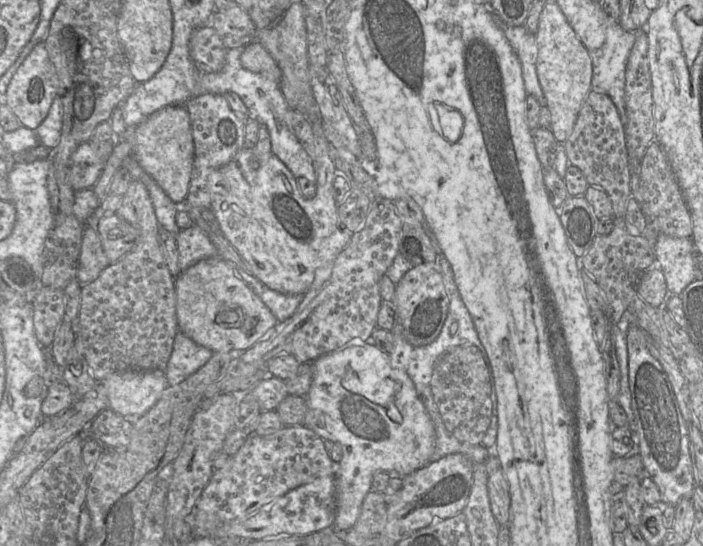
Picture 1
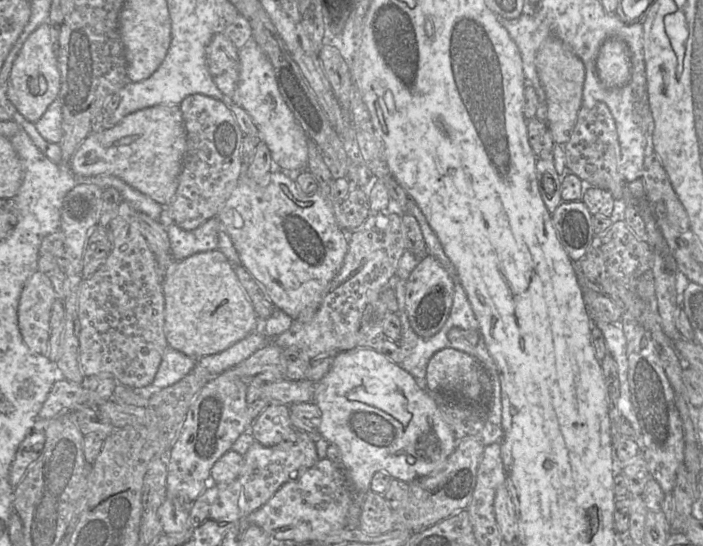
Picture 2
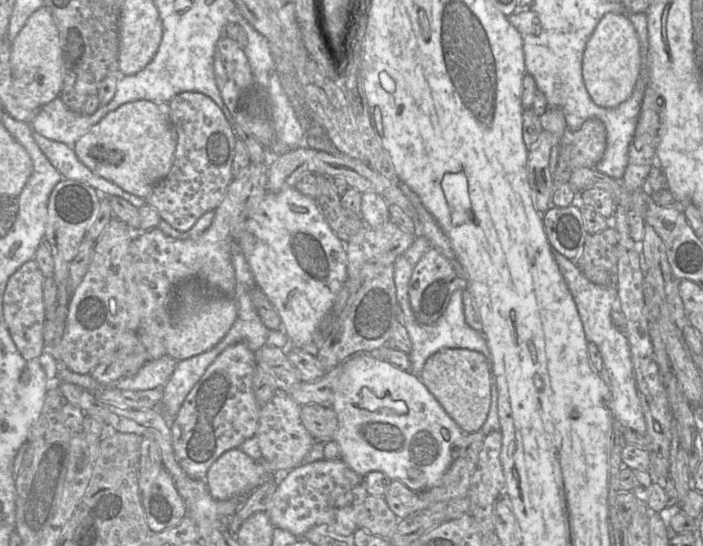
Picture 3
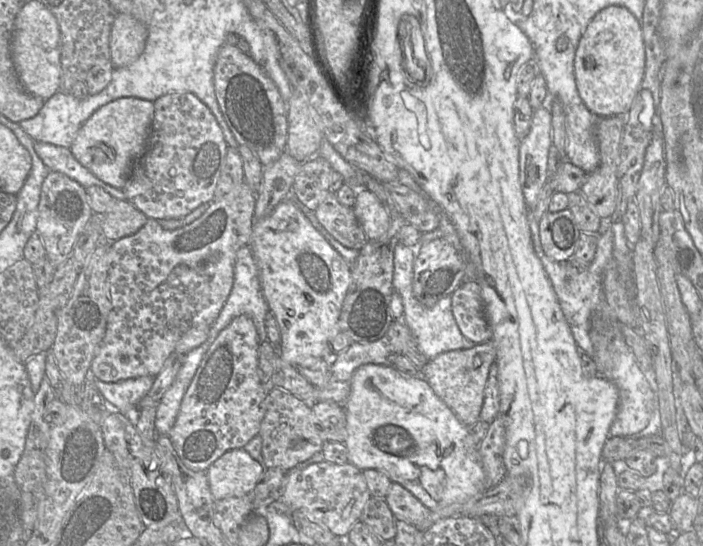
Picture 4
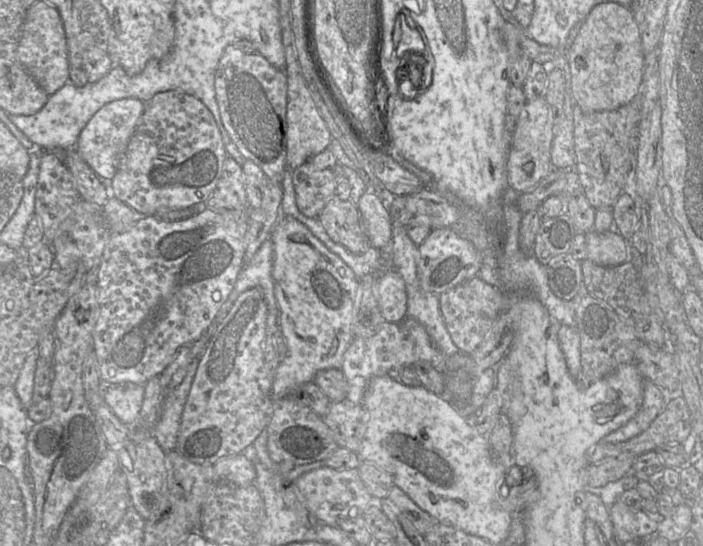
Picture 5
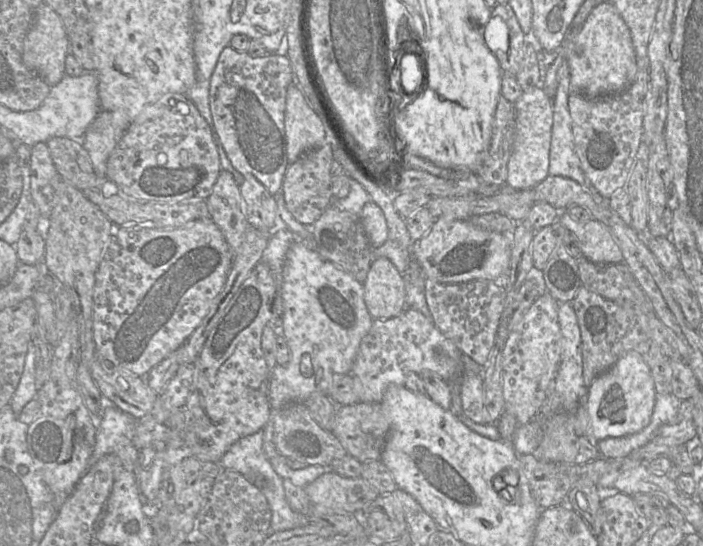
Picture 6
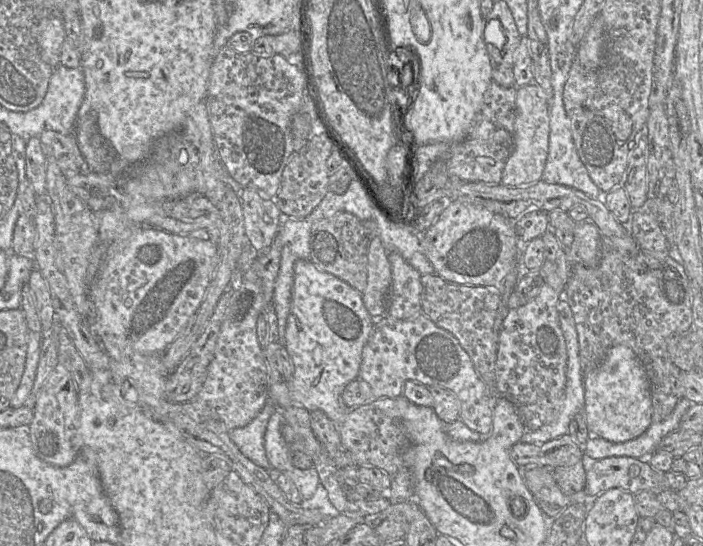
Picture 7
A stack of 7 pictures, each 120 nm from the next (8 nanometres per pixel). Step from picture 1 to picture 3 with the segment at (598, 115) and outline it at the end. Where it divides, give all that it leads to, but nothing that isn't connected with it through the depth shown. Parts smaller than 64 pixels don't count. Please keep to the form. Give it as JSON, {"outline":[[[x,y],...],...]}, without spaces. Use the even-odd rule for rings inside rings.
{"outline":[[[597,118],[586,120],[575,131],[567,131],[559,141],[561,159],[570,171],[578,168],[595,168],[606,149],[606,128]]]}

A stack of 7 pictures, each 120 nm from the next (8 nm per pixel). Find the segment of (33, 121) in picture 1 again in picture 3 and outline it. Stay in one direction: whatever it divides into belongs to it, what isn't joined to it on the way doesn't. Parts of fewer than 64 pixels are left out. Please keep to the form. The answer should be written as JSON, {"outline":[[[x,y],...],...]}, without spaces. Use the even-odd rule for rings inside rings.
{"outline":[[[46,6],[36,10],[11,44],[13,96],[19,106],[39,110],[59,97],[62,86],[62,51],[54,18]]]}

